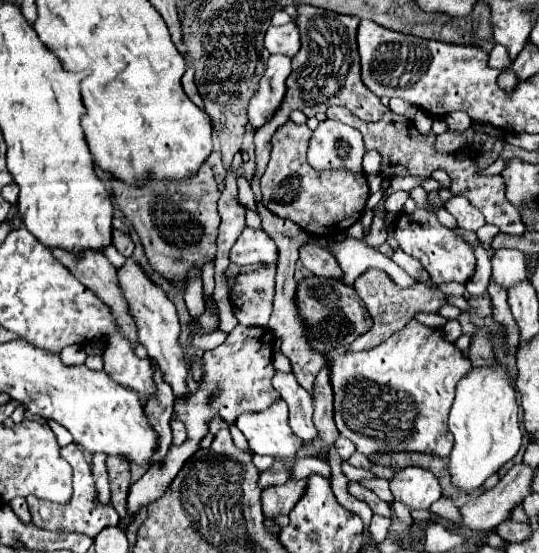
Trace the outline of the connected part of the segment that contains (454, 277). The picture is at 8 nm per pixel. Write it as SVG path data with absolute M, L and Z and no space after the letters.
M431 191L429 193L429 207L427 209L415 209L407 221L405 221L405 213L397 215L395 227L393 227L393 235L399 243L399 247L407 253L413 255L415 259L421 261L421 265L425 267L425 271L429 273L431 281L435 285L441 283L449 283L449 281L457 281L457 283L467 283L473 273L475 273L475 253L473 247L457 237L451 229L447 229L445 225L441 225L435 217L435 209L433 207L443 207L443 201L439 197L439 191Z

